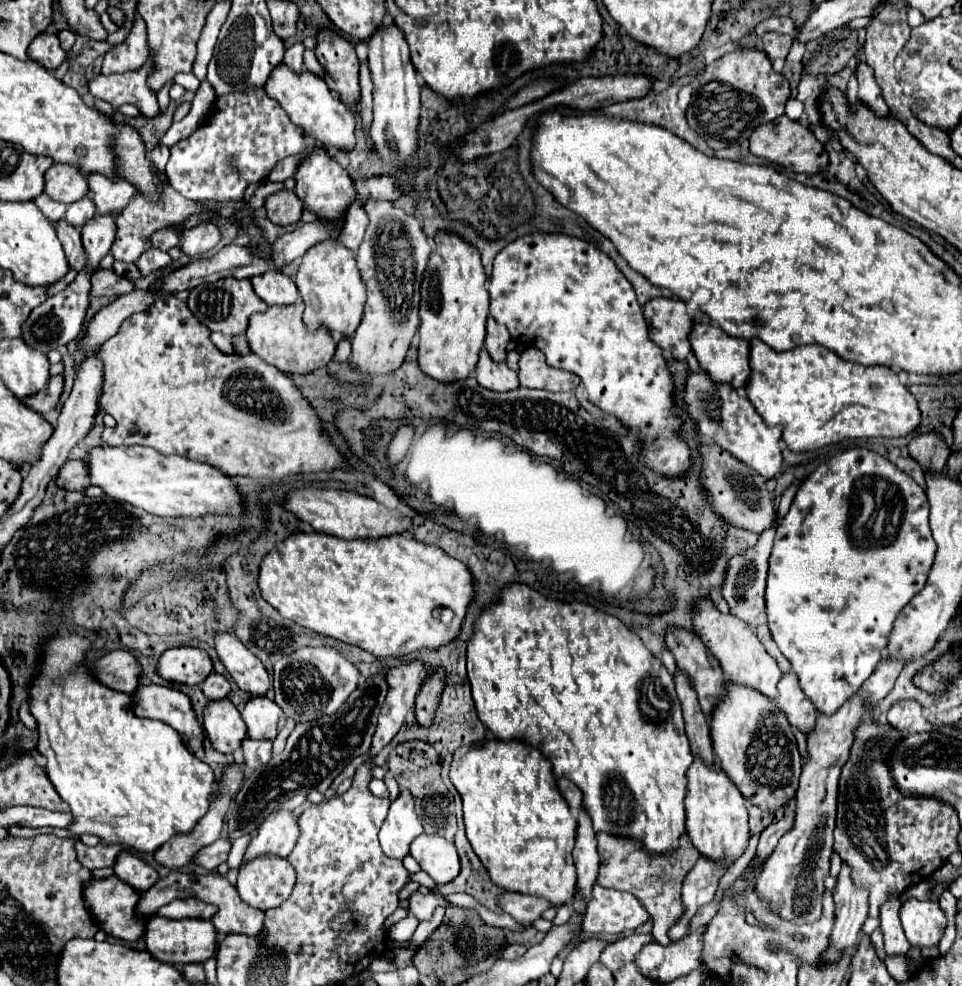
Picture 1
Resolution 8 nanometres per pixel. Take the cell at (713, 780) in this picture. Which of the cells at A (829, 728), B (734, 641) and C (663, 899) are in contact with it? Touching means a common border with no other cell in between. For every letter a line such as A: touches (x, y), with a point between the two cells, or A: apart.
A: apart
B: apart
C: touches (692, 844)

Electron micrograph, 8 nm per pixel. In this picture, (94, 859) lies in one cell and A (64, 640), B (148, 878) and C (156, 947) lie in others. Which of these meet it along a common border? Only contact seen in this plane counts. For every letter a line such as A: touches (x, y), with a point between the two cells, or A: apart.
A: touches (112, 844)
B: touches (115, 857)
C: apart

